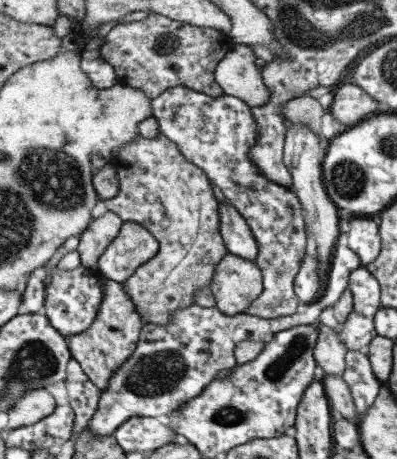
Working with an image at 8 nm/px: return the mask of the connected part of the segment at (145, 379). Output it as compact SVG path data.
M340 232L328 265L324 295L307 304L303 313L297 311L293 315L261 319L245 313L226 316L215 307L205 308L193 304L176 309L166 326L143 324L135 349L111 374L106 388L100 391L94 415L91 415L86 424L89 434L111 436L129 417L168 416L204 391L219 370L227 370L236 365L233 350L239 342L247 339L267 341L283 329L316 323L319 313L326 307L331 307L347 289L351 271L360 266L359 256L347 247L344 233Z

